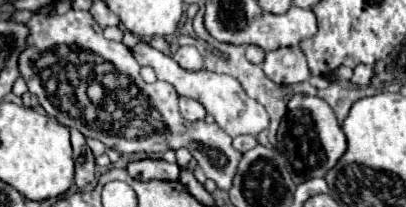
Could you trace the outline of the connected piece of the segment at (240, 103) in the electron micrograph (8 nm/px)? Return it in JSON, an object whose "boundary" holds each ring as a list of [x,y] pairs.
{"boundary":[[[140,40],[140,42],[132,48],[132,54],[134,54],[134,58],[138,60],[140,66],[150,66],[150,68],[156,72],[158,80],[164,80],[164,82],[172,84],[178,96],[186,96],[186,98],[198,100],[198,102],[206,108],[206,112],[208,112],[210,116],[214,116],[216,124],[218,124],[226,134],[230,134],[232,138],[236,138],[236,136],[240,136],[240,134],[252,134],[252,136],[256,136],[260,130],[264,130],[264,128],[268,126],[270,120],[266,118],[264,106],[258,104],[258,102],[252,100],[252,98],[248,98],[248,94],[242,90],[242,84],[240,84],[236,78],[232,78],[232,76],[228,76],[228,74],[210,72],[210,70],[206,70],[206,68],[202,68],[202,70],[198,70],[198,72],[184,70],[184,68],[180,68],[178,62],[174,62],[170,56],[162,54],[160,50],[152,48],[152,46],[150,46],[148,42],[144,42],[144,40]]]}

